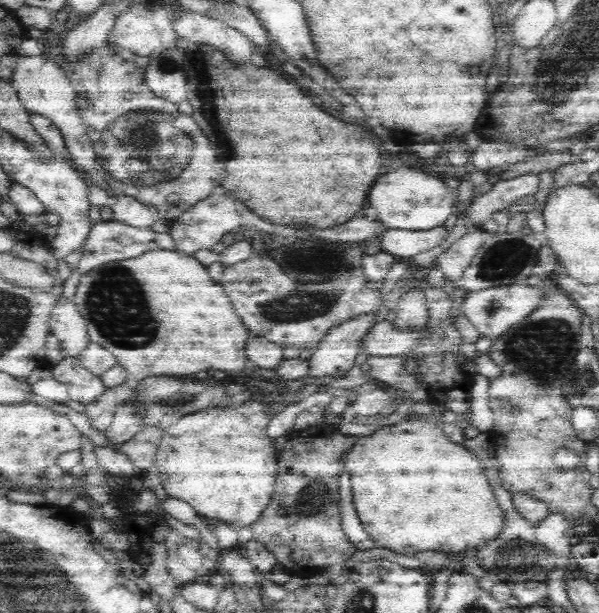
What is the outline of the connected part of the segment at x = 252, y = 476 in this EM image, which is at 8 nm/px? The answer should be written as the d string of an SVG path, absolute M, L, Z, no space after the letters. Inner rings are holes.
M252 396L251 402L248 402L242 409L239 410L202 410L201 412L192 414L191 416L180 418L176 424L170 425L168 430L164 430L158 443L158 448L155 456L155 465L158 471L158 482L165 490L166 496L170 498L176 498L176 500L182 500L186 504L190 504L197 514L206 519L216 519L226 522L228 524L234 524L234 526L242 529L246 526L250 527L253 522L259 519L261 512L266 508L268 502L270 502L271 492L273 491L275 476L277 473L276 462L278 458L275 457L274 446L277 442L272 441L266 435L266 428L270 420L267 420L264 415L264 402L268 402L269 398Z

